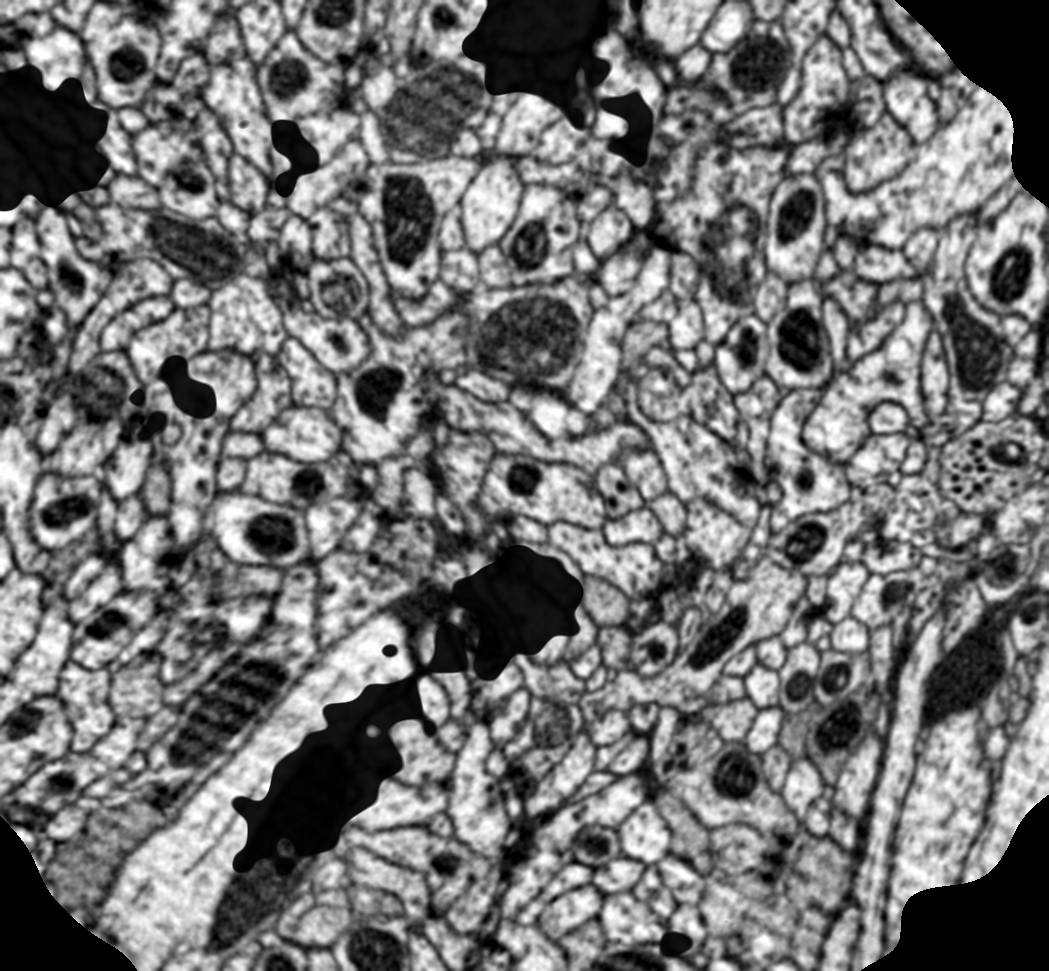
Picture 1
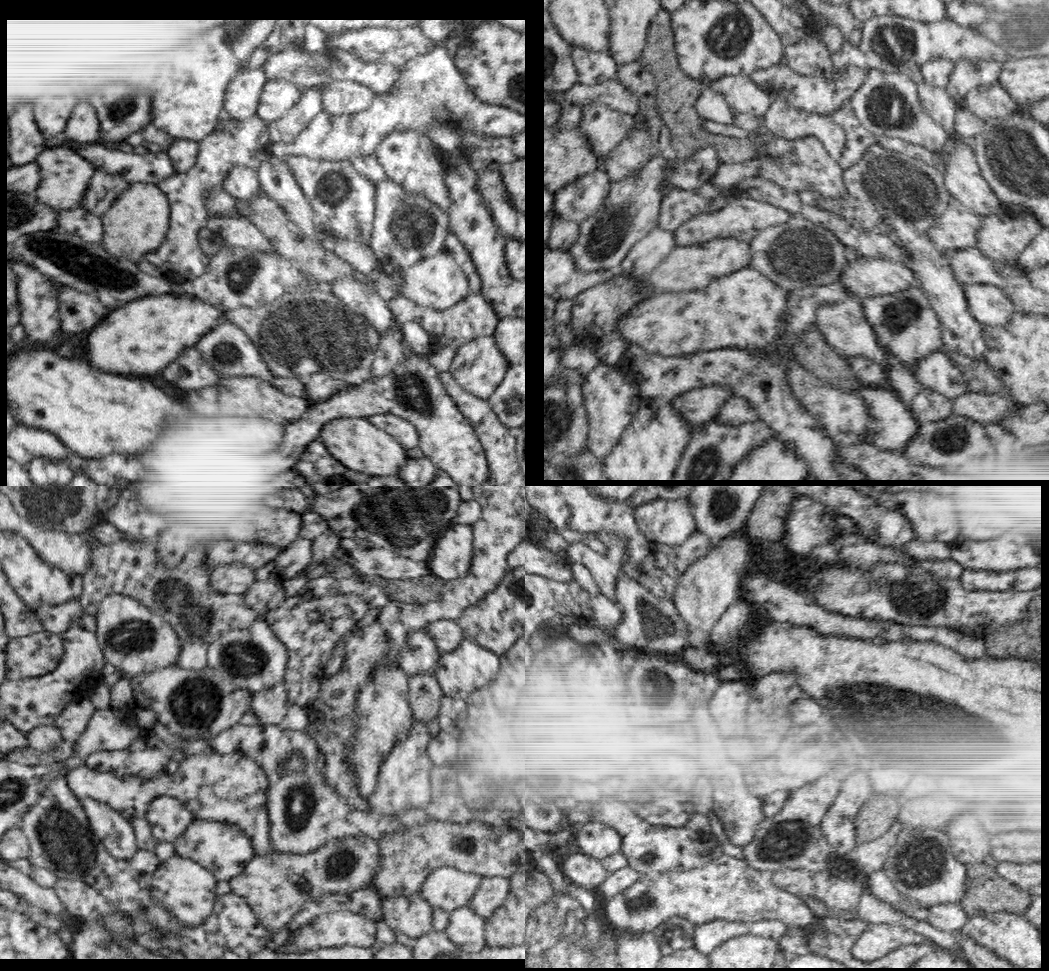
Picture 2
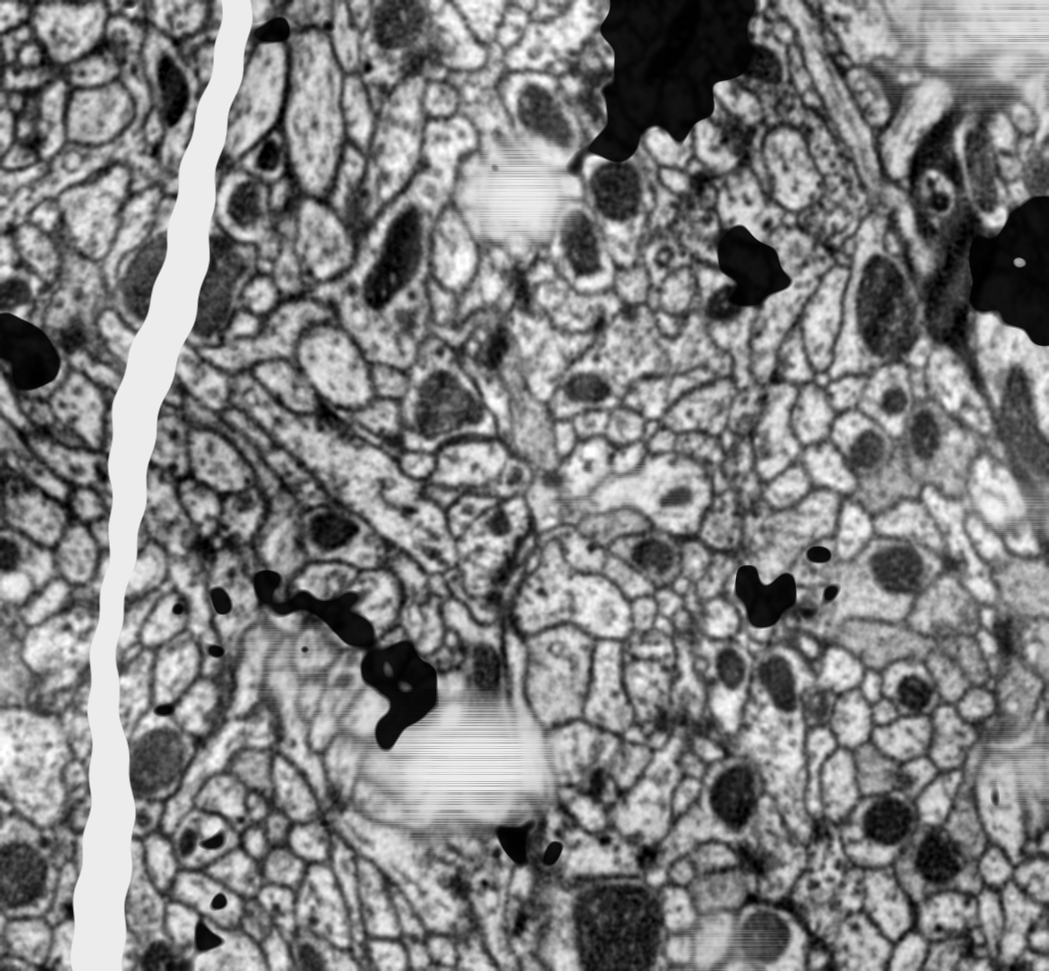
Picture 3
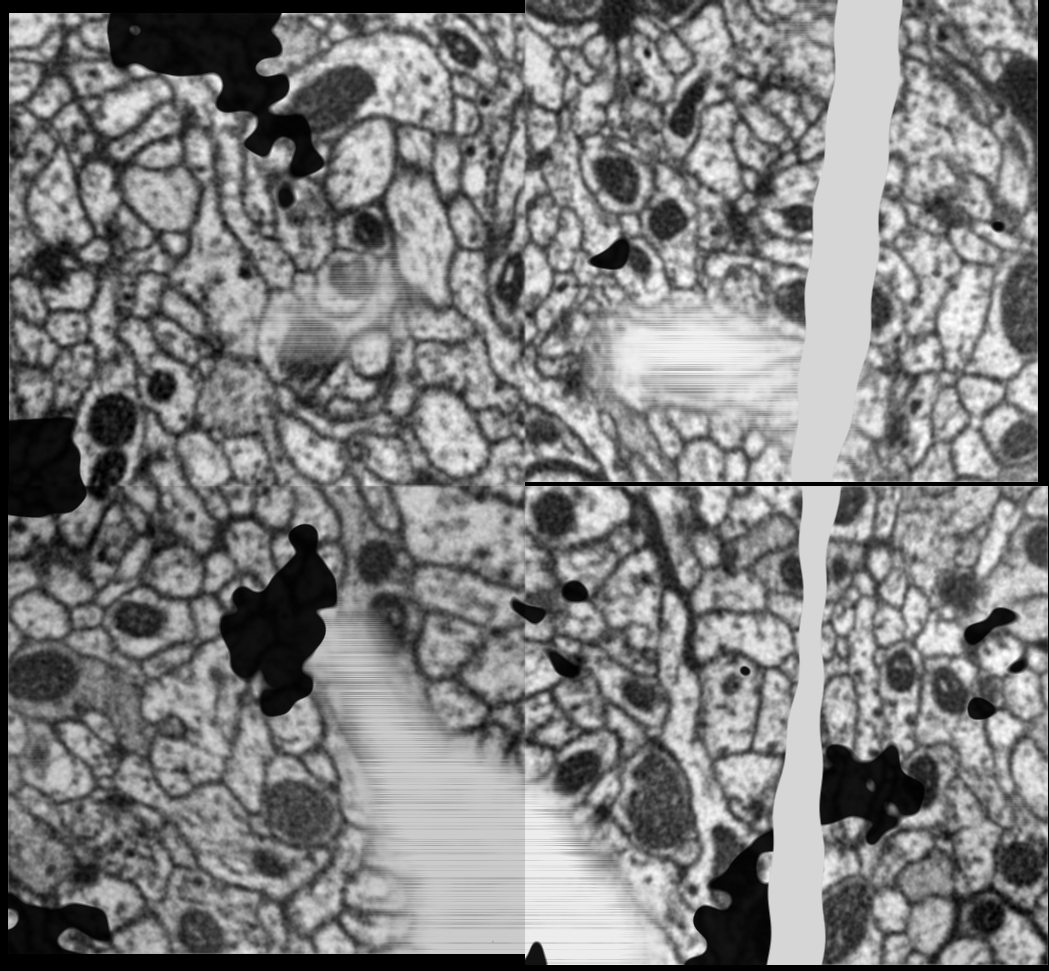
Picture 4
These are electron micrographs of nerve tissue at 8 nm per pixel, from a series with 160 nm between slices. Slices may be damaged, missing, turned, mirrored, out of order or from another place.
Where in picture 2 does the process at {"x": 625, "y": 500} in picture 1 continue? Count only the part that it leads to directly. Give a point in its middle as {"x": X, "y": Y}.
{"x": 446, "y": 634}

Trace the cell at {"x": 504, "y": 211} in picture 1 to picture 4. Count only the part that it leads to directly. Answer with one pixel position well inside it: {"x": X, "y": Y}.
{"x": 448, "y": 429}

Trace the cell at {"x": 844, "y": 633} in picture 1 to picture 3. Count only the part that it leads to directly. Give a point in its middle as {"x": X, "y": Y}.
{"x": 844, "y": 394}

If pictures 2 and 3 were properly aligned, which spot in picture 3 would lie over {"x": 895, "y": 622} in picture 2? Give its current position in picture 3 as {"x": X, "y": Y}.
{"x": 492, "y": 906}

